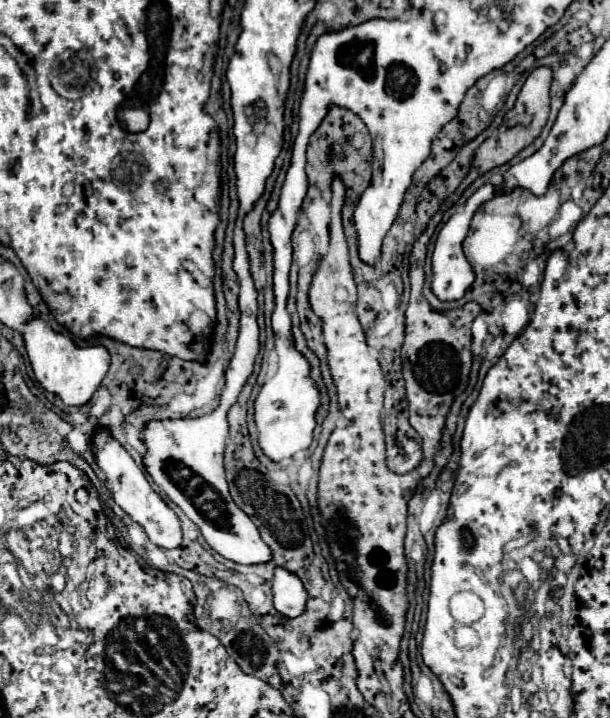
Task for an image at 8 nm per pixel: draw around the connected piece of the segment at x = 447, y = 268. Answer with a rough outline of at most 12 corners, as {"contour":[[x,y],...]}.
{"contour":[[483,184],[453,214],[431,258],[431,290],[439,300],[459,300],[475,274],[461,244],[475,210],[491,200]]}

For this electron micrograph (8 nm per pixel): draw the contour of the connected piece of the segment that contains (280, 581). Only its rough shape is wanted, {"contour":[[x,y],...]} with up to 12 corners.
{"contour":[[275,570],[275,608],[287,618],[305,610],[301,580]]}

